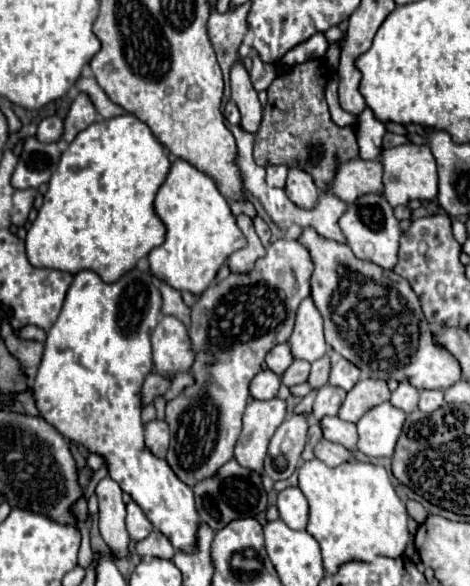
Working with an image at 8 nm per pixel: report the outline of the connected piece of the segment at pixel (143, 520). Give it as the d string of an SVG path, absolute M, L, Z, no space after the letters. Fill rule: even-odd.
M130 501L126 505L128 509L128 515L126 515L126 527L128 527L128 535L134 539L134 541L142 541L150 535L152 531L152 523L148 521L148 517L144 515L144 511L134 503Z

